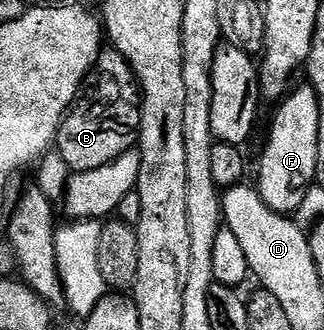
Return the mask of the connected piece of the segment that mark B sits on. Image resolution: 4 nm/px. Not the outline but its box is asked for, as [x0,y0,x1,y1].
[57,46,141,173]

